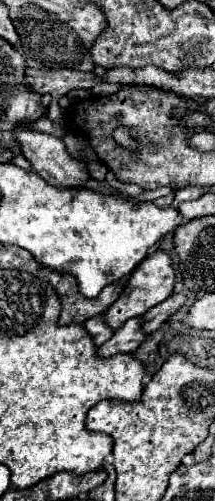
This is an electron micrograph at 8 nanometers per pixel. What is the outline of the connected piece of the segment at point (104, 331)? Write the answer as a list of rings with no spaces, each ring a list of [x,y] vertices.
[[[97,316],[97,318],[87,320],[83,326],[87,328],[87,332],[91,334],[91,338],[93,338],[93,342],[95,342],[97,346],[105,344],[105,342],[113,336],[113,330],[107,326],[107,322],[103,320],[103,316]]]

